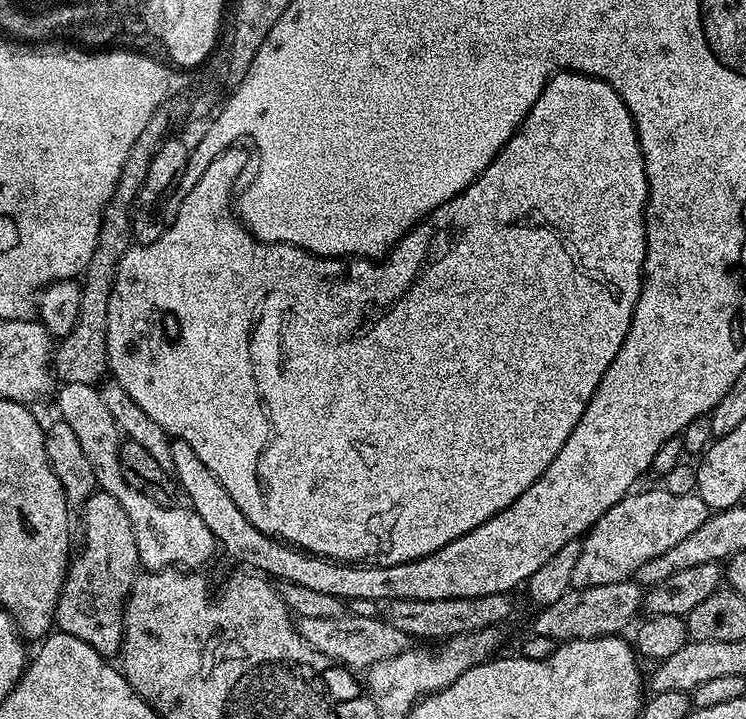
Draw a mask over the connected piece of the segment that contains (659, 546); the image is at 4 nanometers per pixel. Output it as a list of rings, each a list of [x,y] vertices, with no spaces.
[[[660,486],[649,492],[640,491],[622,497],[584,533],[578,544],[571,587],[589,588],[629,579],[642,562],[650,562],[650,558],[666,554],[670,546],[678,546],[682,538],[694,534],[694,530],[698,530],[698,526],[702,526],[710,515],[706,502],[695,494],[670,494]]]

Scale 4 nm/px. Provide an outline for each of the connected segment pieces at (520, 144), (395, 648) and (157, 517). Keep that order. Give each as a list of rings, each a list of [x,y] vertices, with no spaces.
[[[557,72],[557,73],[556,73],[556,75],[555,75],[555,76],[553,76],[553,77],[552,77],[552,79],[551,79],[551,80],[549,80],[549,81],[548,81],[548,83],[547,83],[547,84],[545,84],[545,86],[544,86],[544,89],[543,89],[543,90],[542,90],[542,94],[541,94],[541,95],[540,95],[540,97],[539,97],[539,98],[537,98],[537,100],[536,100],[536,101],[535,101],[535,102],[534,102],[534,106],[533,106],[533,107],[532,107],[532,109],[531,109],[531,110],[529,110],[529,111],[528,111],[528,116],[527,116],[527,117],[525,117],[525,119],[524,119],[524,120],[521,120],[521,122],[520,122],[520,127],[519,127],[519,128],[517,128],[517,129],[516,129],[516,132],[515,132],[515,133],[514,133],[514,135],[512,135],[512,136],[511,136],[511,138],[510,138],[510,139],[509,139],[509,140],[508,140],[508,141],[506,141],[506,143],[504,143],[504,149],[502,149],[502,150],[501,150],[501,152],[500,152],[500,153],[499,153],[499,154],[497,154],[497,156],[496,156],[496,157],[495,157],[495,158],[494,158],[494,159],[493,159],[493,160],[492,160],[492,161],[491,161],[491,162],[490,162],[490,166],[489,166],[489,167],[488,167],[488,168],[487,168],[487,169],[486,169],[486,171],[484,171],[484,173],[482,173],[482,174],[481,174],[481,176],[479,176],[479,178],[477,178],[477,180],[475,180],[475,182],[474,182],[474,183],[473,183],[473,184],[472,184],[472,187],[470,187],[470,188],[464,188],[464,189],[463,189],[463,190],[462,190],[462,191],[461,191],[461,192],[460,192],[460,193],[458,193],[458,195],[456,195],[456,196],[454,196],[454,197],[452,197],[452,199],[451,199],[451,200],[449,200],[449,201],[448,201],[448,203],[447,203],[447,204],[443,204],[443,205],[442,205],[442,206],[438,206],[438,207],[437,207],[437,208],[435,208],[435,210],[433,210],[433,212],[432,212],[432,213],[430,213],[430,215],[429,215],[429,216],[426,216],[426,217],[424,217],[424,219],[423,219],[423,220],[421,220],[421,221],[420,221],[420,223],[419,223],[419,224],[417,224],[417,225],[416,225],[416,227],[415,227],[415,228],[412,228],[412,229],[411,229],[411,230],[410,230],[410,231],[408,231],[408,232],[407,232],[407,234],[405,234],[405,236],[404,236],[404,237],[403,237],[403,238],[401,238],[401,240],[399,240],[399,242],[398,242],[398,243],[396,243],[396,244],[395,244],[395,245],[394,245],[394,247],[393,247],[393,248],[392,248],[392,251],[391,251],[391,252],[389,252],[389,253],[387,253],[387,255],[385,255],[385,256],[384,256],[384,257],[383,257],[383,258],[380,258],[380,259],[377,259],[377,260],[375,260],[375,259],[372,259],[372,258],[352,258],[352,259],[349,259],[349,260],[348,260],[348,261],[347,261],[347,262],[345,262],[345,261],[344,261],[344,260],[343,260],[343,259],[340,259],[340,258],[333,258],[333,257],[330,257],[330,256],[315,256],[315,255],[314,255],[314,254],[313,254],[313,252],[307,252],[307,250],[305,250],[305,249],[304,249],[304,248],[299,248],[299,247],[298,247],[298,246],[294,246],[294,245],[293,245],[293,244],[278,244],[278,243],[275,243],[275,242],[269,242],[269,241],[267,241],[267,240],[262,240],[262,239],[259,239],[259,238],[257,238],[257,237],[256,237],[256,236],[255,236],[255,235],[253,235],[253,233],[252,233],[252,236],[253,236],[253,237],[252,237],[252,236],[251,236],[251,234],[250,234],[250,233],[248,233],[248,232],[247,232],[247,230],[246,230],[246,229],[244,229],[244,228],[243,228],[243,226],[242,226],[242,225],[240,225],[240,224],[239,224],[239,222],[238,222],[238,221],[236,221],[236,216],[235,216],[235,214],[234,214],[234,213],[232,213],[232,183],[234,183],[234,182],[235,182],[235,180],[236,180],[236,160],[235,160],[235,158],[234,158],[234,157],[232,157],[232,154],[225,154],[225,155],[223,155],[223,156],[220,156],[220,157],[219,157],[219,158],[217,158],[217,159],[216,159],[216,160],[215,160],[215,161],[214,161],[214,162],[210,162],[210,166],[206,166],[206,170],[205,170],[205,171],[204,171],[204,173],[203,173],[203,174],[202,174],[202,178],[198,178],[198,182],[194,182],[194,190],[190,190],[190,191],[189,191],[189,192],[185,192],[185,193],[183,193],[183,196],[182,196],[182,199],[184,199],[184,201],[182,201],[182,202],[181,202],[181,204],[180,204],[180,209],[178,209],[178,210],[177,210],[177,212],[176,212],[176,217],[174,217],[174,218],[173,218],[173,220],[172,220],[172,225],[170,225],[170,226],[169,226],[169,228],[167,228],[167,227],[165,227],[165,228],[164,228],[164,229],[163,229],[163,231],[161,231],[161,233],[160,233],[160,236],[159,236],[159,238],[158,238],[158,239],[157,239],[157,240],[156,240],[156,241],[154,241],[154,243],[153,243],[153,244],[137,244],[137,243],[133,243],[133,245],[132,245],[132,247],[131,247],[131,248],[129,248],[129,250],[128,250],[128,253],[127,253],[127,254],[126,254],[126,255],[124,255],[124,256],[123,256],[123,257],[122,257],[122,259],[120,259],[120,265],[118,265],[118,266],[117,266],[117,268],[116,268],[116,277],[115,277],[115,278],[114,278],[114,286],[113,286],[113,287],[112,287],[112,292],[111,292],[111,293],[110,293],[110,310],[109,310],[109,311],[108,311],[108,329],[107,329],[107,330],[106,330],[106,346],[107,346],[107,347],[108,347],[108,370],[109,370],[109,373],[110,373],[110,376],[111,376],[111,379],[112,379],[112,380],[113,380],[113,381],[115,381],[115,383],[117,383],[117,384],[120,384],[120,385],[121,385],[121,386],[122,386],[122,390],[126,390],[126,394],[130,394],[130,398],[134,398],[134,402],[138,402],[138,406],[142,406],[142,410],[146,410],[146,414],[150,414],[150,418],[154,418],[154,422],[158,422],[158,426],[162,426],[162,430],[166,430],[166,431],[167,431],[167,432],[168,432],[168,435],[169,435],[169,437],[172,437],[172,438],[175,438],[175,439],[177,439],[177,440],[181,440],[181,441],[182,441],[182,442],[186,442],[186,443],[187,443],[187,444],[188,444],[188,445],[189,445],[189,446],[190,446],[190,450],[194,450],[194,454],[198,454],[198,458],[202,458],[202,463],[204,463],[204,464],[205,464],[205,466],[206,466],[206,470],[210,470],[210,474],[214,474],[214,478],[218,478],[218,482],[222,482],[222,486],[226,486],[226,490],[227,490],[227,491],[228,491],[228,493],[229,493],[229,494],[230,494],[230,498],[234,498],[234,502],[235,502],[235,503],[236,503],[236,505],[237,505],[237,506],[238,506],[238,510],[242,510],[242,514],[246,514],[246,518],[250,518],[250,522],[254,522],[254,526],[258,526],[258,530],[262,530],[262,531],[263,531],[263,532],[264,532],[264,533],[265,533],[265,534],[266,534],[266,535],[268,535],[268,536],[274,536],[274,537],[277,537],[277,538],[279,538],[279,539],[281,539],[281,540],[283,540],[283,541],[285,541],[285,542],[287,542],[287,543],[289,543],[289,544],[291,544],[291,545],[293,545],[293,546],[295,546],[295,547],[297,547],[297,548],[299,548],[299,549],[301,549],[301,550],[303,550],[303,551],[305,551],[305,552],[310,552],[310,553],[313,553],[313,554],[315,554],[315,555],[318,555],[318,556],[326,556],[326,557],[328,557],[328,559],[330,559],[330,560],[334,560],[334,561],[337,561],[337,562],[347,562],[347,563],[350,563],[350,564],[363,564],[363,565],[365,565],[365,566],[379,566],[379,567],[381,567],[381,568],[385,568],[385,567],[386,567],[386,566],[398,566],[398,565],[399,565],[399,564],[405,564],[405,563],[406,563],[406,562],[410,562],[410,561],[411,561],[411,560],[420,560],[420,559],[421,559],[421,558],[422,558],[422,557],[424,557],[424,556],[429,556],[429,555],[430,555],[430,554],[434,554],[434,553],[435,553],[435,552],[437,552],[437,551],[438,551],[438,550],[442,550],[442,546],[446,546],[446,545],[447,545],[447,544],[449,544],[449,543],[450,543],[450,542],[454,542],[454,541],[455,541],[455,540],[456,540],[456,539],[457,539],[457,538],[458,538],[458,537],[460,537],[460,536],[467,536],[467,535],[469,535],[469,534],[470,534],[470,533],[472,533],[472,532],[473,532],[473,530],[475,530],[475,528],[477,528],[477,527],[478,527],[478,526],[482,526],[482,522],[486,522],[486,521],[487,521],[487,520],[488,520],[488,519],[489,519],[489,518],[491,518],[491,517],[492,517],[492,516],[496,516],[496,515],[497,515],[497,514],[498,514],[498,513],[500,513],[500,512],[501,512],[501,511],[502,511],[502,510],[506,510],[506,506],[510,506],[510,505],[511,505],[511,504],[512,504],[512,503],[513,503],[513,502],[514,502],[514,501],[516,501],[516,499],[518,499],[518,498],[519,498],[519,497],[520,497],[520,495],[521,495],[521,494],[523,494],[523,493],[524,493],[524,491],[526,491],[526,490],[527,490],[527,489],[528,489],[528,488],[529,488],[529,487],[530,487],[530,485],[532,485],[532,484],[533,484],[533,483],[534,483],[534,482],[535,482],[535,481],[536,481],[536,480],[537,480],[537,479],[538,479],[538,478],[539,478],[539,476],[541,476],[541,475],[542,475],[542,473],[543,473],[543,472],[544,472],[544,471],[545,471],[545,470],[546,470],[546,466],[550,466],[550,462],[554,462],[554,458],[555,458],[555,457],[556,457],[556,455],[557,455],[557,454],[558,454],[558,450],[562,450],[562,446],[563,446],[563,445],[564,445],[564,443],[565,443],[565,442],[566,442],[566,438],[570,438],[570,434],[571,434],[571,433],[572,433],[572,431],[573,431],[573,430],[574,430],[574,426],[578,426],[578,422],[579,422],[579,421],[580,421],[580,419],[581,419],[581,418],[582,418],[582,414],[583,414],[583,413],[584,413],[584,411],[585,411],[585,410],[586,410],[586,406],[587,406],[587,405],[588,405],[588,403],[589,403],[589,402],[590,402],[590,398],[591,398],[591,397],[592,397],[592,395],[594,395],[594,393],[596,393],[596,388],[597,388],[597,387],[598,387],[598,385],[600,385],[600,380],[601,380],[601,379],[602,379],[602,377],[604,377],[604,375],[605,375],[605,374],[606,374],[606,370],[607,370],[607,369],[608,369],[608,367],[609,367],[609,366],[610,366],[610,362],[614,362],[614,358],[615,358],[615,357],[616,357],[616,355],[617,355],[617,354],[618,354],[618,350],[619,350],[619,349],[620,349],[620,347],[621,347],[621,346],[622,346],[622,342],[623,342],[623,341],[624,341],[624,339],[625,339],[625,338],[626,338],[626,334],[627,334],[627,333],[628,333],[628,331],[629,331],[629,330],[630,330],[630,322],[631,322],[631,321],[632,321],[632,315],[633,315],[633,314],[634,314],[634,310],[635,310],[635,309],[636,309],[636,303],[637,303],[637,302],[638,302],[638,298],[639,298],[639,297],[640,297],[640,286],[641,286],[641,283],[642,283],[642,273],[643,273],[643,270],[644,270],[644,255],[645,255],[645,254],[646,254],[646,230],[645,230],[645,229],[644,229],[644,210],[645,210],[645,208],[647,208],[647,206],[648,206],[648,179],[647,179],[647,178],[646,178],[646,170],[645,170],[645,169],[644,169],[644,159],[643,159],[643,158],[642,158],[642,150],[641,150],[641,149],[640,149],[640,140],[639,140],[639,139],[638,139],[638,137],[636,137],[636,124],[635,124],[635,123],[634,123],[634,122],[633,122],[633,120],[632,120],[632,115],[631,115],[631,114],[630,114],[630,110],[629,110],[629,109],[628,109],[628,107],[626,107],[626,105],[625,105],[625,104],[624,104],[624,103],[623,103],[623,102],[622,102],[622,98],[621,98],[621,97],[620,97],[620,95],[619,95],[619,94],[618,94],[618,93],[617,93],[617,92],[615,92],[615,91],[614,91],[614,90],[613,90],[613,89],[612,89],[612,88],[611,88],[611,86],[610,86],[610,85],[608,85],[608,84],[607,84],[607,83],[606,83],[606,81],[604,81],[604,80],[596,80],[596,79],[595,79],[595,78],[594,78],[594,77],[592,77],[592,76],[584,76],[584,75],[582,75],[582,73],[580,73],[580,72]]]
[[[345,614],[342,618],[306,618],[299,621],[298,628],[311,648],[352,670],[367,670],[386,658],[402,654],[410,646],[410,637],[380,616],[366,618]]]
[[[66,384],[59,389],[59,415],[78,434],[78,443],[86,458],[90,458],[90,466],[94,466],[96,486],[99,491],[118,498],[122,510],[130,517],[134,526],[134,542],[138,542],[138,558],[141,569],[160,572],[164,568],[177,567],[181,570],[200,570],[200,567],[218,552],[214,534],[210,534],[210,526],[198,518],[191,507],[169,506],[154,502],[154,498],[146,498],[134,486],[126,482],[120,469],[120,446],[122,433],[114,422],[114,414],[102,402],[100,388],[90,384]]]

